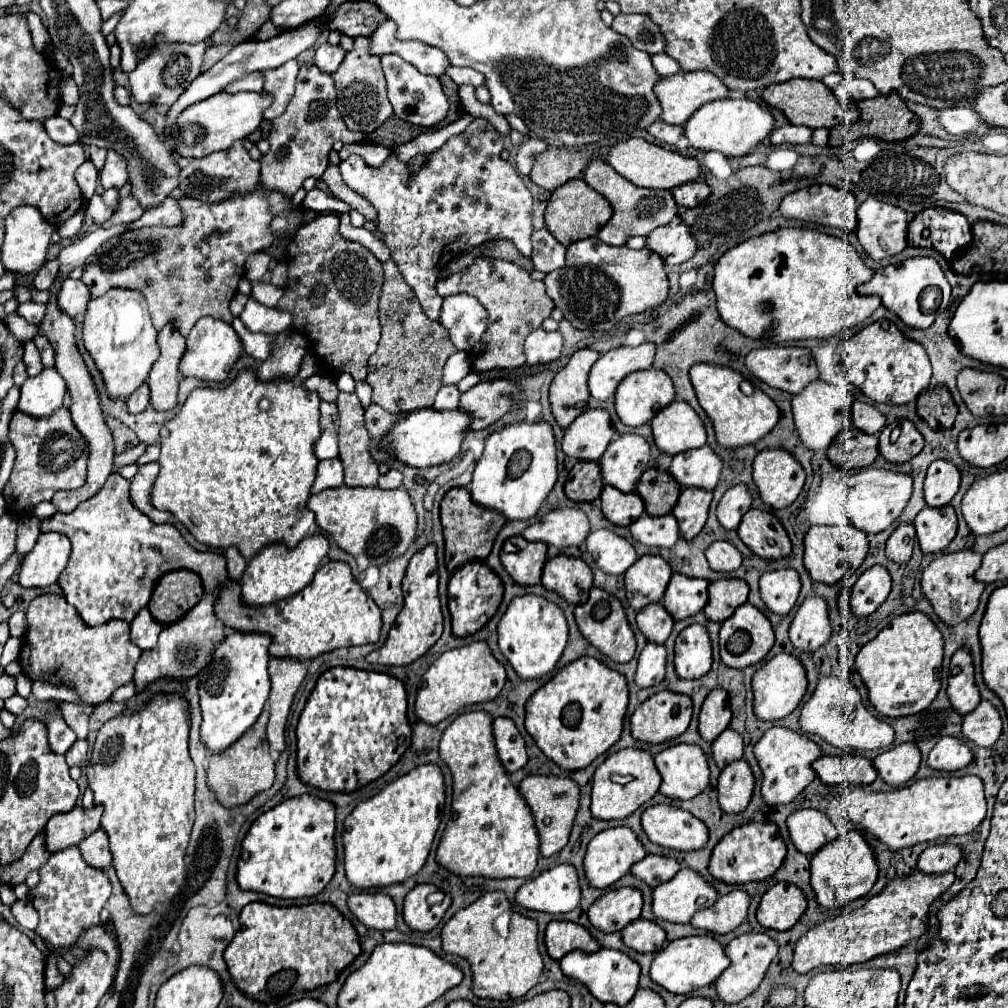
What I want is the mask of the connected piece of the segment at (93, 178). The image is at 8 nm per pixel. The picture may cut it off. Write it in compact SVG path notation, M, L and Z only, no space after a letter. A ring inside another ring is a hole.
M85 160L85 162L77 168L75 178L77 178L77 182L79 182L79 188L81 188L83 196L85 196L85 200L89 200L89 198L95 194L95 184L97 184L97 178L99 178L99 172L97 172L97 168L93 166L93 162L91 162L91 160Z

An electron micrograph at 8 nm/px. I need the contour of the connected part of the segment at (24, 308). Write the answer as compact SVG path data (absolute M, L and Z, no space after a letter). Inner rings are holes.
M25 302L19 304L17 314L21 314L25 320L29 320L31 324L41 324L45 314L47 314L47 304L37 304L37 302Z

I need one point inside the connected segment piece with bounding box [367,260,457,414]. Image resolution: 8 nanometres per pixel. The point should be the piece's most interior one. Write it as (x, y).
(405, 373)

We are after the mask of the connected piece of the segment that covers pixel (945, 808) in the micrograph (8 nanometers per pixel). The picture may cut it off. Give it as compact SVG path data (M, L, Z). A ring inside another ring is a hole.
M941 776L917 780L911 786L871 792L855 788L841 798L849 820L863 832L879 838L889 850L901 850L921 842L935 842L939 838L963 836L973 832L985 818L987 802L983 782L979 776Z

